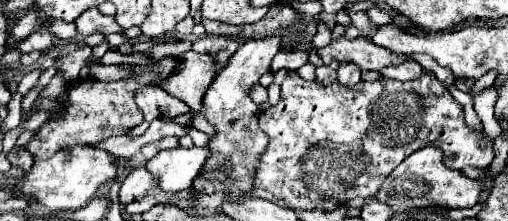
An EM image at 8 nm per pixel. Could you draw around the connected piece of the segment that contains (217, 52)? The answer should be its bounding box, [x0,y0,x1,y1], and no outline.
[193,36,239,64]

